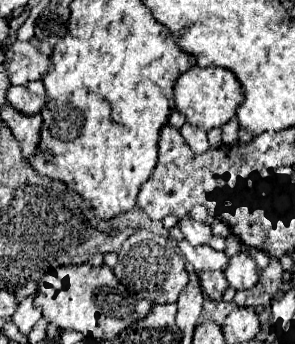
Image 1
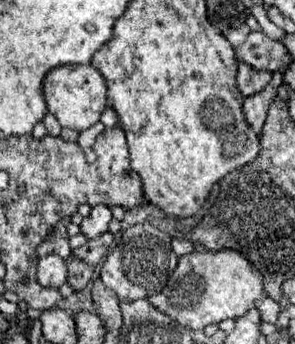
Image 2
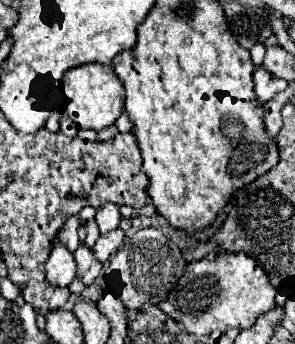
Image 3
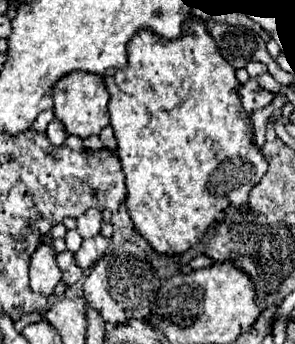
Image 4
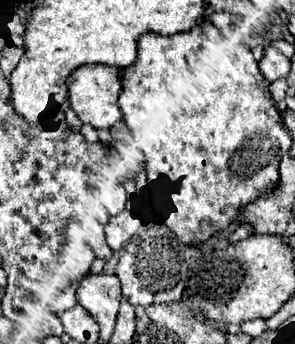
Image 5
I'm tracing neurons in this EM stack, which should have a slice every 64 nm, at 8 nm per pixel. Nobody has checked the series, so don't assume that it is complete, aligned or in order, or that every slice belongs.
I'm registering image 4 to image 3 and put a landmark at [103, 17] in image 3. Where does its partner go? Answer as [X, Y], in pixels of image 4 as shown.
[92, 28]

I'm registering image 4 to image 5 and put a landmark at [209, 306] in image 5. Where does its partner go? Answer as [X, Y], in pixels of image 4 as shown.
[180, 326]

